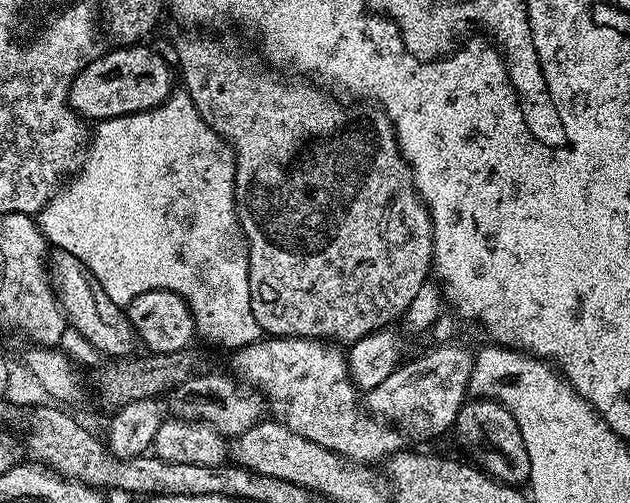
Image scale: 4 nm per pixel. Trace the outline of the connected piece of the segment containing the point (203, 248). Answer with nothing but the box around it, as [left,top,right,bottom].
[36,89,264,349]

